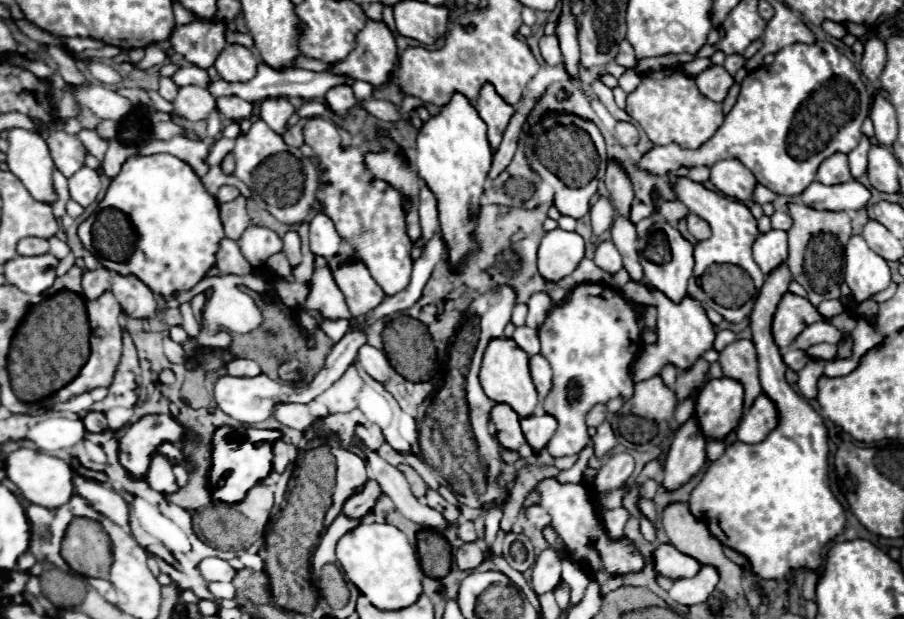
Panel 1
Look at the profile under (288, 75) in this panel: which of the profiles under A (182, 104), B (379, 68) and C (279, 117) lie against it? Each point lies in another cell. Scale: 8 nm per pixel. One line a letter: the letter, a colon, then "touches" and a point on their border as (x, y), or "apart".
A: touches (211, 93)
B: touches (339, 75)
C: touches (273, 97)

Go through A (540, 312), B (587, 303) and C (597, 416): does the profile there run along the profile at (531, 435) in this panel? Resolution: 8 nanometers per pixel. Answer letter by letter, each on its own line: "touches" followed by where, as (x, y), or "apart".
A: apart
B: touches (557, 423)
C: apart

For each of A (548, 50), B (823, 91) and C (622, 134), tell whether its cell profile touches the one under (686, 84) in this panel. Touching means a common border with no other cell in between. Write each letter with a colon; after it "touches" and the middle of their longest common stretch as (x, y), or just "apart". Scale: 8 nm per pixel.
A: apart
B: touches (692, 148)
C: touches (636, 124)

